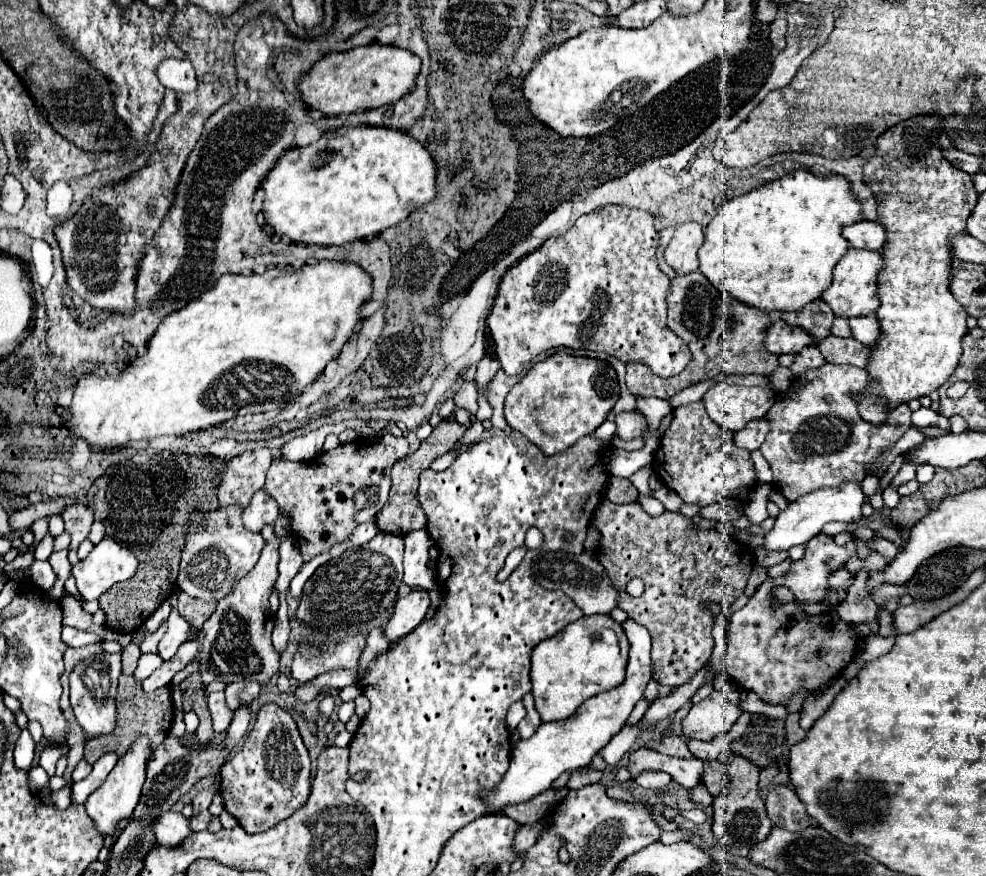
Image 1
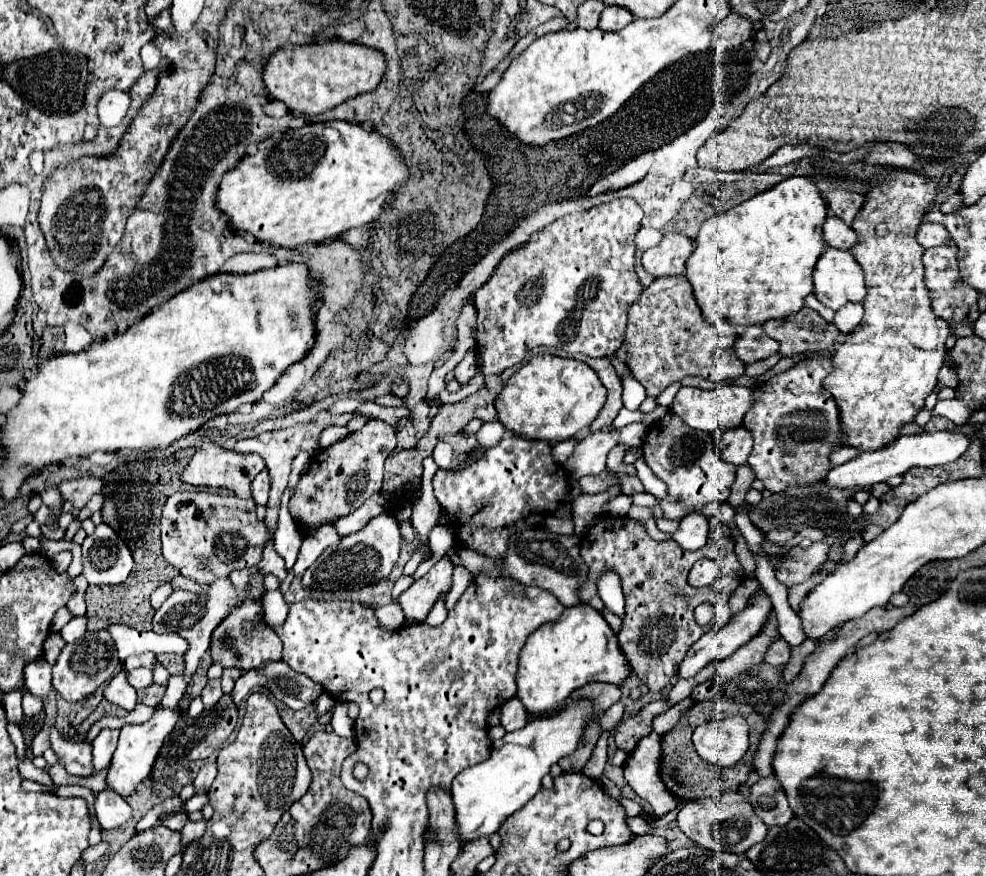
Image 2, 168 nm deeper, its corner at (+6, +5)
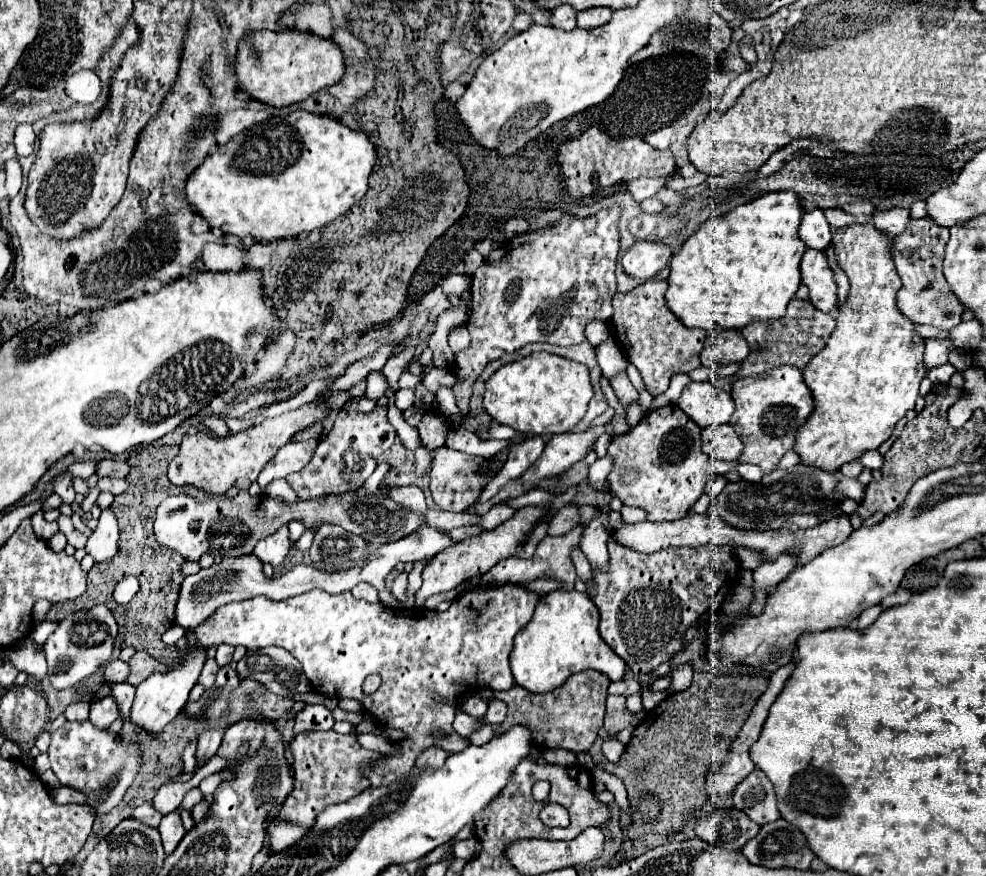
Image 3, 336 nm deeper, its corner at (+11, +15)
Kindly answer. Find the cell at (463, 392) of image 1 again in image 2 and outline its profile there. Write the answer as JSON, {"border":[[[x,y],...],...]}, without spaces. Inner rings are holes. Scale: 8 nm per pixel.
{"border":[[[470,349],[466,353],[466,357],[456,365],[454,369],[454,377],[460,385],[466,385],[474,375],[478,373],[478,361],[476,361],[476,353]]]}

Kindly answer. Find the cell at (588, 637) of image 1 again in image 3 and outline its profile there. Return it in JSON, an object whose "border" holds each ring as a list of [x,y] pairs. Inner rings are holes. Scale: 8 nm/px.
{"border":[[[555,589],[541,597],[531,621],[515,637],[515,647],[511,651],[515,683],[531,693],[547,693],[563,685],[569,675],[585,669],[595,669],[611,681],[621,681],[627,665],[601,641],[599,611],[587,593]]]}

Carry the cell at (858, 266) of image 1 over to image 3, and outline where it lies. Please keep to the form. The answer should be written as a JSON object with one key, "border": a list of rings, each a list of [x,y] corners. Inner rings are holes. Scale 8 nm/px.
{"border":[[[807,249],[801,259],[801,281],[809,287],[809,301],[815,309],[829,313],[837,305],[837,285],[823,251]]]}

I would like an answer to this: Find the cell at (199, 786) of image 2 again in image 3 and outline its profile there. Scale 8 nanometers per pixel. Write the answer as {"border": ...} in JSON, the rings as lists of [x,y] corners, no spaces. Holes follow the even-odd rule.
{"border":[[[223,727],[203,731],[203,733],[199,735],[199,745],[197,745],[197,755],[195,755],[195,757],[197,757],[199,761],[201,761],[203,757],[211,759],[211,757],[217,753],[217,749],[219,749],[219,745],[221,745],[221,741],[223,741],[223,733],[225,733]]]}

